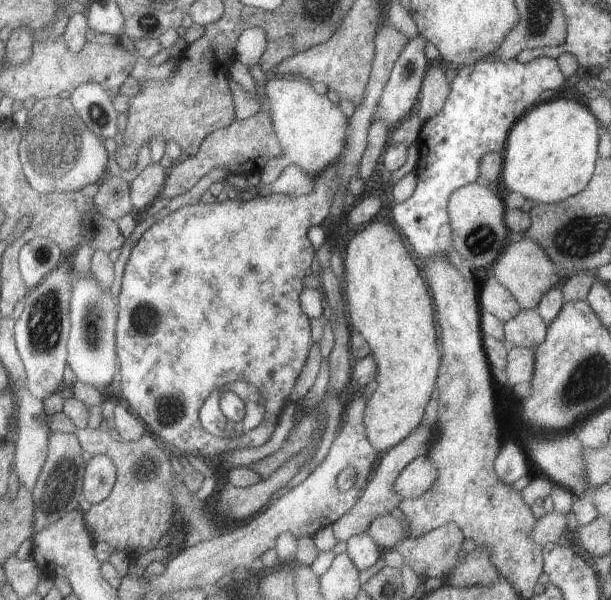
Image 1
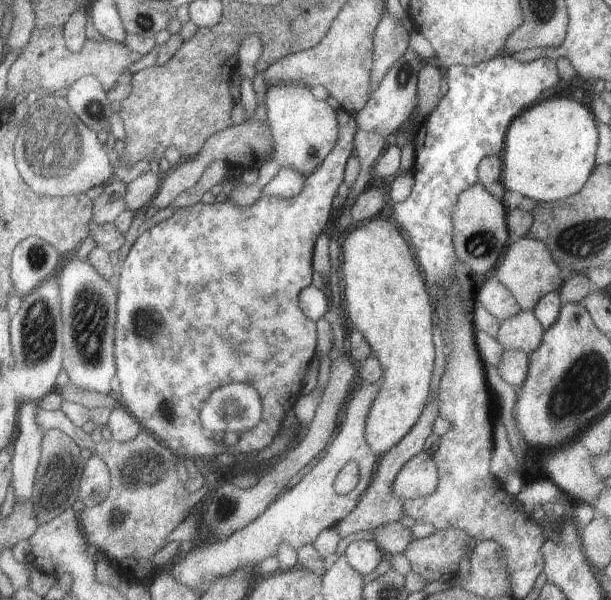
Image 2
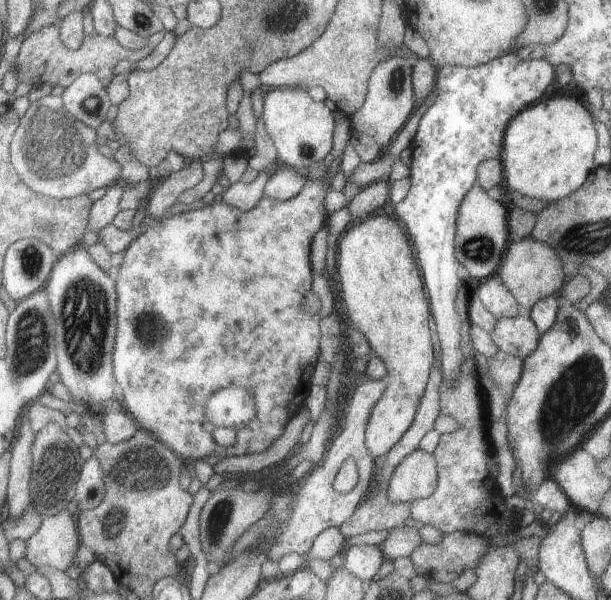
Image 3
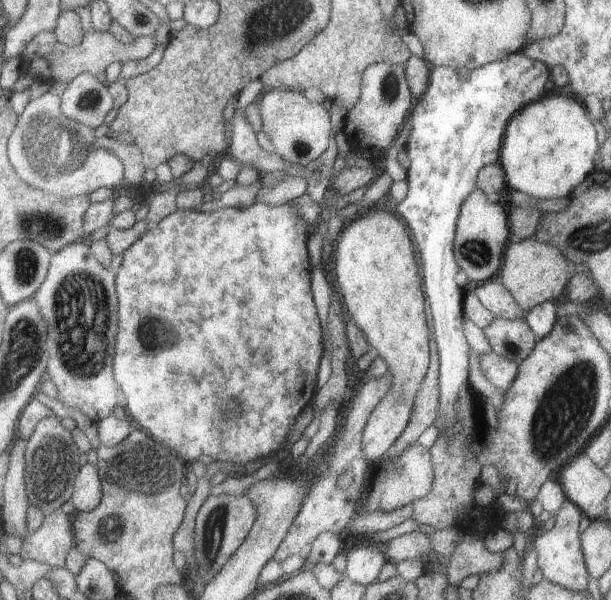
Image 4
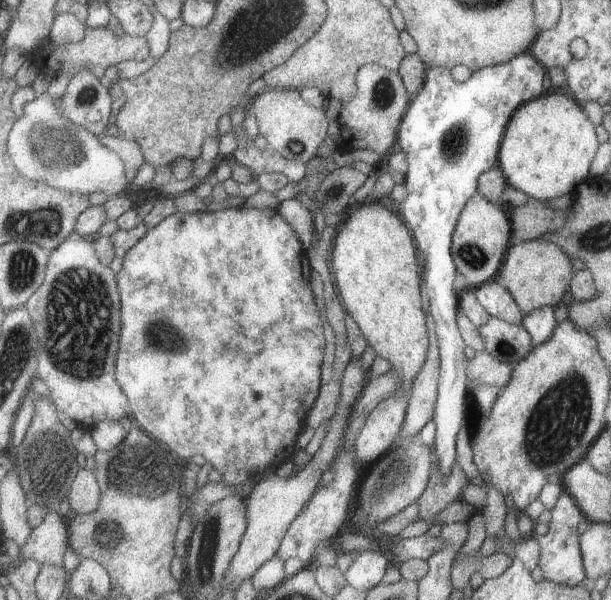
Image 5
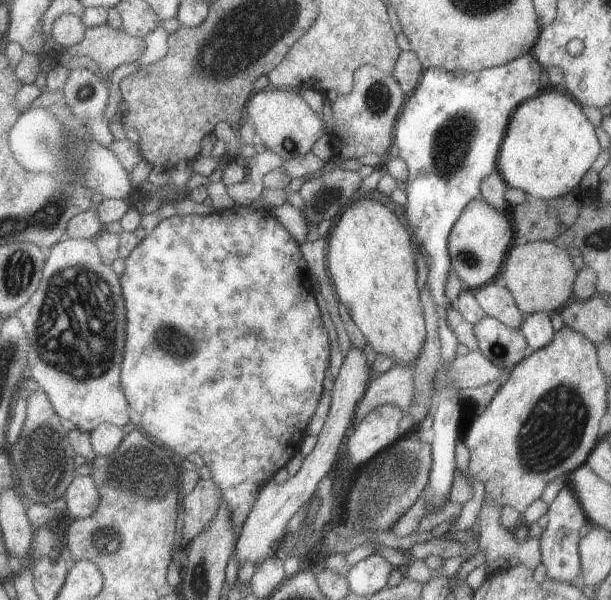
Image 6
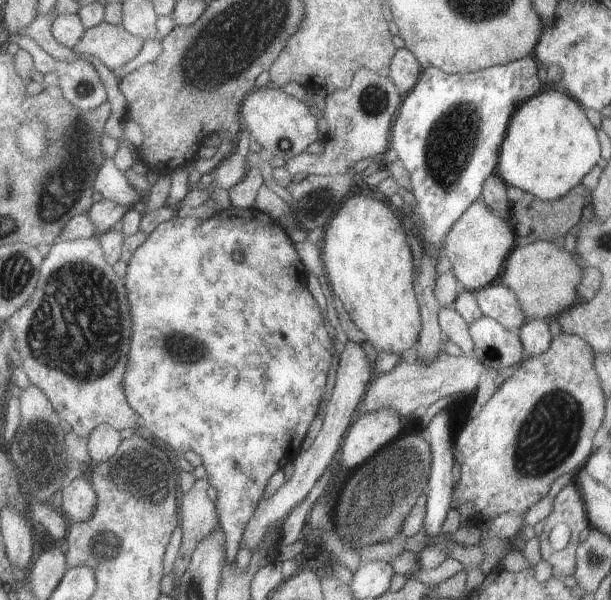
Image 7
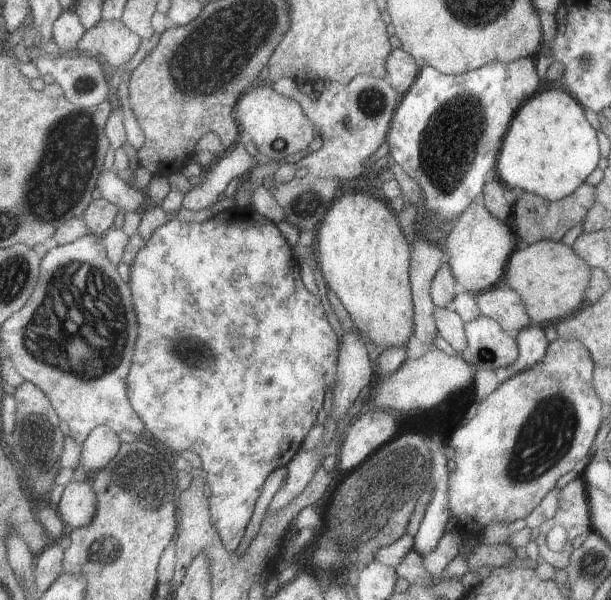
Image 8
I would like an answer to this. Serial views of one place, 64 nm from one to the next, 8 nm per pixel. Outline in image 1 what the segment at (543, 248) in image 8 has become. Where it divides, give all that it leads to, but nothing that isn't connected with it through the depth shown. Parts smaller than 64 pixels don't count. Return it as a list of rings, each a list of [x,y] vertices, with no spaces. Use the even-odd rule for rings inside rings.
[[[511,238],[509,244],[505,246],[505,250],[501,252],[501,256],[489,266],[489,270],[485,274],[487,276],[493,274],[497,278],[497,282],[513,294],[513,298],[517,300],[521,310],[537,310],[541,296],[547,290],[555,288],[559,282],[557,266],[551,262],[551,258],[545,254],[545,250],[541,246],[537,246],[533,240],[527,240],[527,238],[523,238],[523,240]]]

